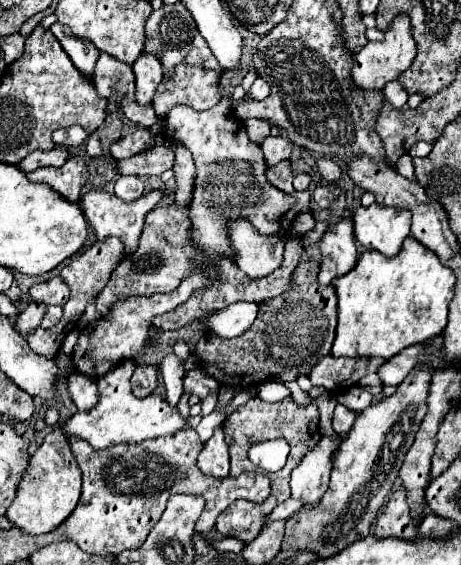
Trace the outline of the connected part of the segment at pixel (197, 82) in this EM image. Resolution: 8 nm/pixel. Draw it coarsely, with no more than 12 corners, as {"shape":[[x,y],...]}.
{"shape":[[179,66],[163,80],[153,108],[165,116],[185,104],[207,110],[219,102],[219,74]]}

